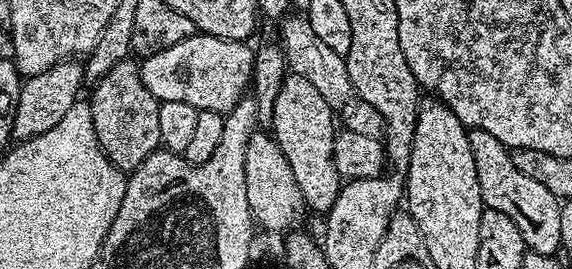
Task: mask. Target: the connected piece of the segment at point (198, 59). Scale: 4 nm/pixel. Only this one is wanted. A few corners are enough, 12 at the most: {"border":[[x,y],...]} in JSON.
{"border":[[196,32],[142,58],[159,102],[227,115],[248,92],[247,41]]}

